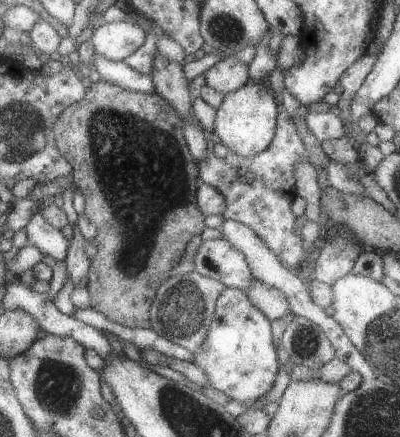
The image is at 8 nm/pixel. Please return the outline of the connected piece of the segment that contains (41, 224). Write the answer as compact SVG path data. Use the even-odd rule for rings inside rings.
M34 213L25 231L30 244L37 246L45 255L66 261L72 242L60 229L52 226L43 213Z

